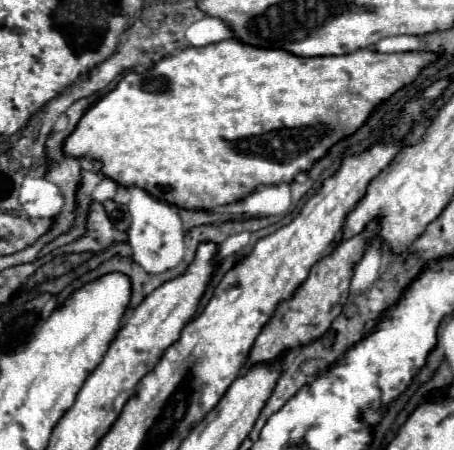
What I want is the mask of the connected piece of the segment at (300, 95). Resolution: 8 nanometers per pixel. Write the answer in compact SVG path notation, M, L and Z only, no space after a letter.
M226 39L220 43L212 43L206 47L186 47L178 51L176 55L164 57L158 61L152 69L144 73L128 73L114 91L110 91L106 97L96 101L78 121L76 131L64 141L64 153L72 157L86 157L102 163L102 173L106 177L112 177L120 185L128 187L140 187L148 191L152 197L162 199L170 205L176 205L180 209L188 211L212 211L216 207L224 207L230 203L244 201L248 195L252 195L260 185L280 185L280 183L292 183L300 173L308 173L328 151L346 139L348 135L354 135L370 117L372 113L388 101L396 91L400 91L404 85L410 85L424 67L438 61L438 53L432 51L410 51L410 53L378 53L372 49L358 49L348 55L338 57L310 57L302 59L298 55L290 55L282 49L264 49L264 47L246 47L246 43L238 43L238 39Z

